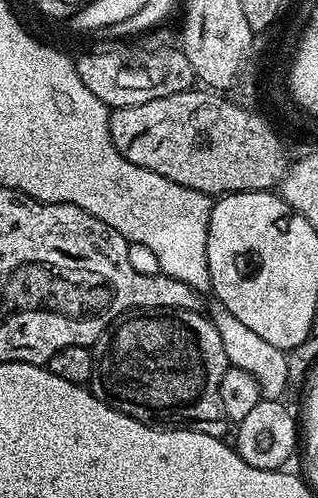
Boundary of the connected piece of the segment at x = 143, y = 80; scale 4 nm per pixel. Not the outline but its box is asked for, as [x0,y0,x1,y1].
[75,42,196,108]

